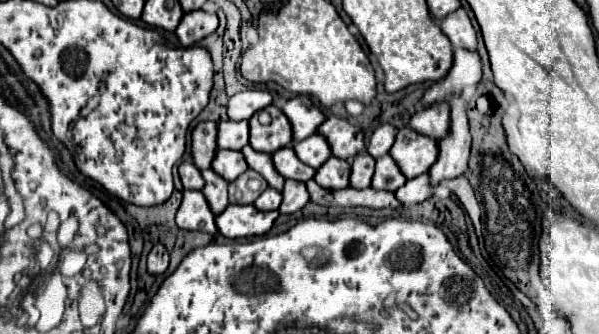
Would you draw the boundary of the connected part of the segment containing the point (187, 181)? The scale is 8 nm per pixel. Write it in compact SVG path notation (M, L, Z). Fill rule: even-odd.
M181 163L179 175L181 175L185 189L203 189L203 177L193 163Z

